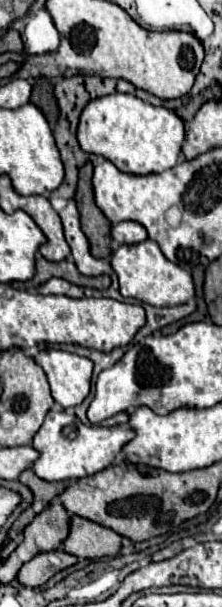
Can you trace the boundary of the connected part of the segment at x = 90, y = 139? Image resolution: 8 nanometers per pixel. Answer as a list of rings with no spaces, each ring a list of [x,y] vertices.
[[[113,93],[109,97],[89,101],[85,113],[81,113],[77,139],[85,153],[109,159],[123,173],[149,175],[177,165],[185,127],[183,119],[167,107],[155,107],[129,93]]]

